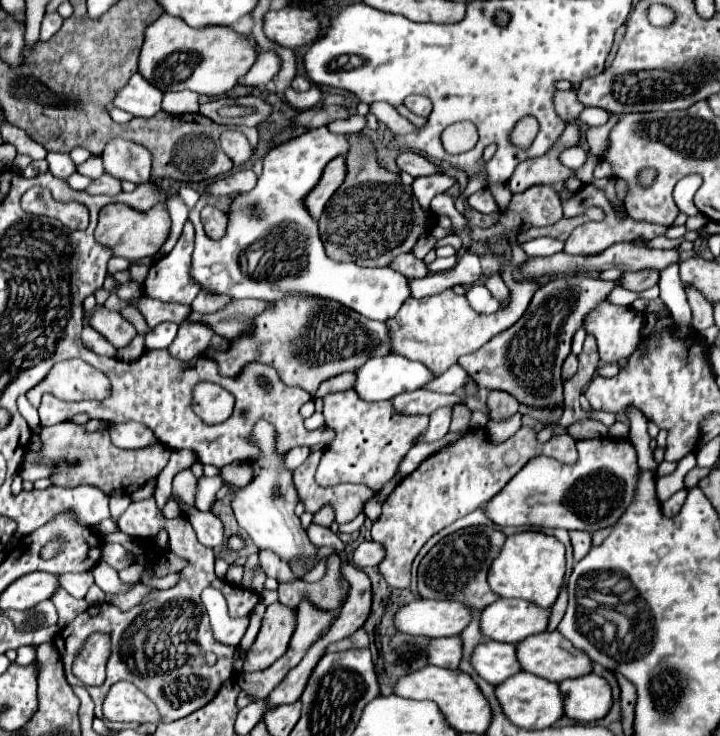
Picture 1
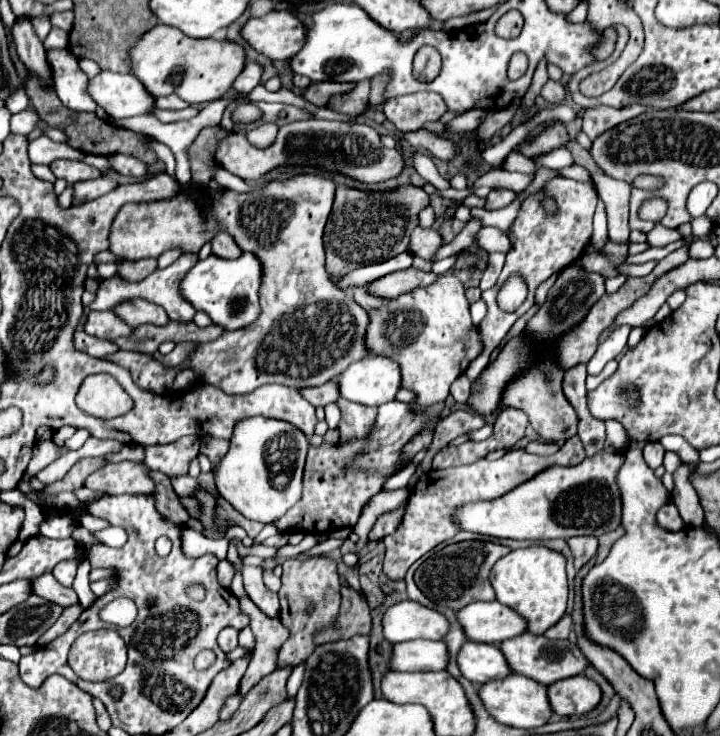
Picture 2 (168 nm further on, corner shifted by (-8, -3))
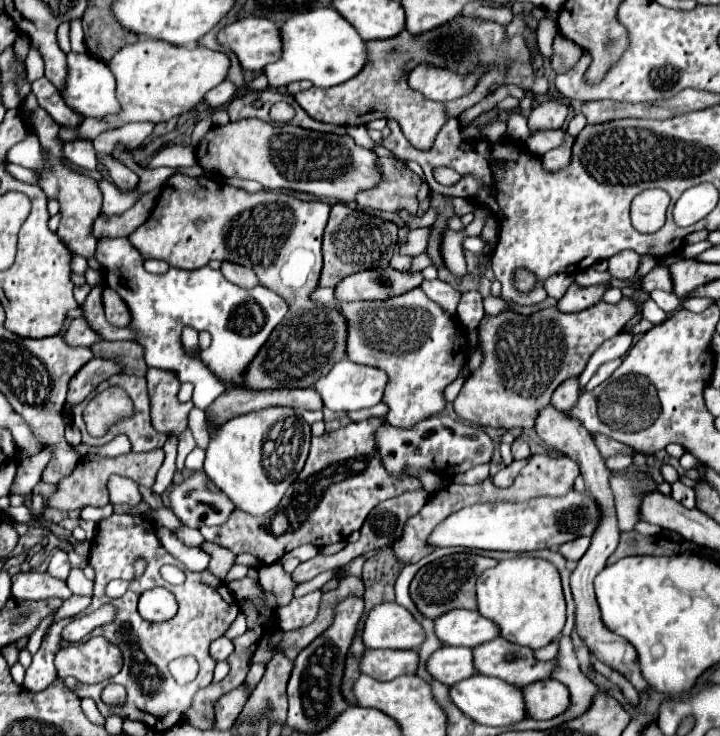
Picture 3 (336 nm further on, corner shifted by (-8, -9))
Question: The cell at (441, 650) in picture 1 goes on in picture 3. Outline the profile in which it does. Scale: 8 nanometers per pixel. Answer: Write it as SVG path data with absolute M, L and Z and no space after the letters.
M365 650L359 660L361 674L375 680L393 680L401 674L415 674L419 664L417 652L393 652L393 650Z

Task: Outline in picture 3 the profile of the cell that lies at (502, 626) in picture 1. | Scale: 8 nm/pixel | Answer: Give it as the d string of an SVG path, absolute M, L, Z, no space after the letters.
M455 608L435 618L435 636L445 646L475 648L485 640L497 638L497 628L485 620L477 610Z

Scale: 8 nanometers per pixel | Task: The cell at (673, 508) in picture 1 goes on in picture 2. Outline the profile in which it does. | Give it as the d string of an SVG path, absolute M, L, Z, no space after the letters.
M673 502L665 504L665 506L659 510L659 514L657 514L657 522L659 522L665 530L673 530L673 532L685 528L685 522L681 520L679 510L677 510L677 506L675 506Z

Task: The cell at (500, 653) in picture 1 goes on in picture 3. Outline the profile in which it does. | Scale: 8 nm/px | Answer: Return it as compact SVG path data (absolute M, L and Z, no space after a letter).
M441 646L439 650L435 650L427 660L425 668L433 680L441 680L447 686L457 684L475 674L471 650L455 646Z

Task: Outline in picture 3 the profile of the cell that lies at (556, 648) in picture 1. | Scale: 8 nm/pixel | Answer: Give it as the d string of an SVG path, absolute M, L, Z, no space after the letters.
M495 638L473 648L473 668L479 674L495 676L513 686L527 686L537 680L549 678L555 660L533 660L531 648L509 644L503 638Z

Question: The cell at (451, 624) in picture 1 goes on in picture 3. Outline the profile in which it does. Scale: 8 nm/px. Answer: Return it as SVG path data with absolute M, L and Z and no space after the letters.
M397 602L377 604L363 624L365 648L393 648L415 650L421 646L425 634L421 624Z

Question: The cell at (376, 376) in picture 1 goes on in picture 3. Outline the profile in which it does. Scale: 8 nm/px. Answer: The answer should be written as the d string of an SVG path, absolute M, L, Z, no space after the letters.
M345 358L341 362L337 362L329 374L321 376L313 384L313 390L321 396L325 408L329 408L331 412L353 412L353 410L361 410L361 408L369 408L369 406L379 404L383 390L385 390L385 384L387 384L385 372L379 372L377 368L353 364L351 360Z

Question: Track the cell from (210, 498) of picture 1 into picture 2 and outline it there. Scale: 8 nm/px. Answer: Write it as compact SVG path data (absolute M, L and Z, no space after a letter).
M181 476L181 478L175 478L171 480L175 492L181 496L181 498L189 498L195 494L195 490L199 488L199 482L197 478L191 478L191 476Z

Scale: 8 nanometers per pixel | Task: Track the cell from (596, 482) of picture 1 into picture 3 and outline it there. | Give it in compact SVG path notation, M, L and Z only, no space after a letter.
M575 490L561 498L539 498L529 502L497 502L497 504L475 504L453 512L445 518L427 538L431 548L445 548L445 546L463 546L463 548L479 548L479 550L505 550L505 552L531 552L543 548L559 548L561 544L577 538L577 536L591 536L593 528L597 526L597 504L587 494L577 494Z

